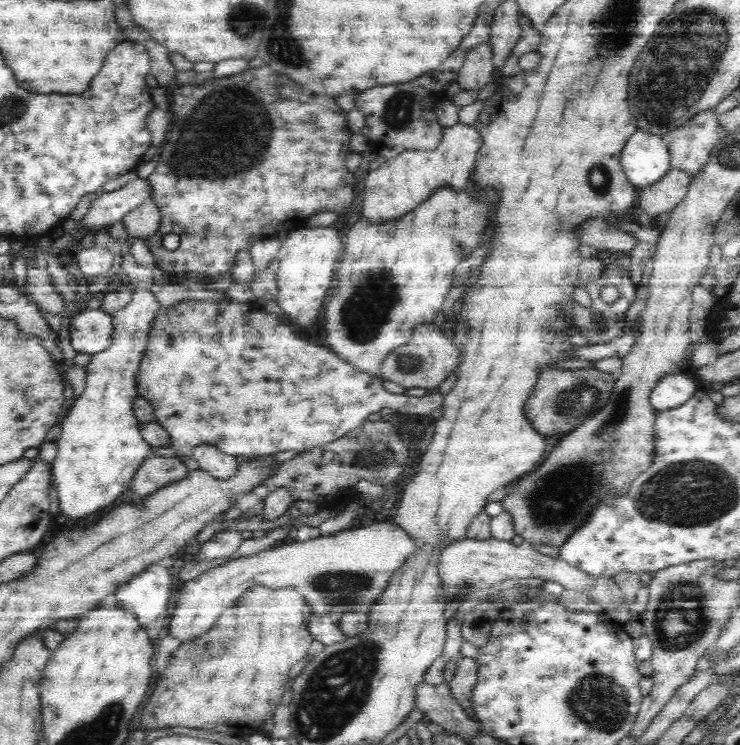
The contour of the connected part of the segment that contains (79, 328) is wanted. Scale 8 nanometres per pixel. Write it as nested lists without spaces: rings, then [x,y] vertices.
[[[100,309],[82,310],[74,315],[70,324],[72,348],[88,354],[99,353],[111,343],[112,315]]]

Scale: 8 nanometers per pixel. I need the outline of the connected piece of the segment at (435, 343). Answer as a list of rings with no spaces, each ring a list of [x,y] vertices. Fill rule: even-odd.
[[[423,322],[413,326],[408,342],[395,346],[382,360],[380,366],[381,380],[390,380],[404,388],[426,388],[431,390],[444,381],[457,366],[460,350],[444,334],[445,329],[433,322]]]

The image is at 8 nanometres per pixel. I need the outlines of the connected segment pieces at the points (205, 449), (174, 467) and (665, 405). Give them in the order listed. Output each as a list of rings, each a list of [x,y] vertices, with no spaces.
[[[210,443],[196,446],[192,457],[197,460],[198,466],[218,478],[231,477],[237,463],[235,456],[218,450],[216,445]]]
[[[146,457],[133,474],[130,489],[138,498],[147,497],[156,489],[185,477],[187,470],[178,457]]]
[[[688,367],[678,374],[664,375],[653,386],[649,401],[656,410],[671,409],[686,402],[696,390],[696,380]]]

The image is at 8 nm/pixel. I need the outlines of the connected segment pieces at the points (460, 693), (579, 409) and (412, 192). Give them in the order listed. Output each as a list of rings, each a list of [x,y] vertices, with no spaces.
[[[463,657],[458,660],[458,667],[455,669],[454,677],[449,683],[451,694],[456,702],[466,711],[468,717],[473,718],[475,722],[477,715],[472,705],[472,690],[476,686],[478,670],[477,658]]]
[[[554,367],[542,370],[536,380],[538,382],[534,385],[530,398],[524,402],[524,414],[540,434],[552,436],[558,432],[572,431],[596,414],[611,397],[617,375],[597,369],[561,370]]]
[[[461,123],[443,128],[441,134],[440,144],[434,150],[405,150],[377,169],[368,170],[362,198],[362,218],[373,223],[392,222],[392,219],[404,216],[427,199],[432,190],[442,185],[460,190],[468,182],[483,144],[482,135],[474,125]]]

